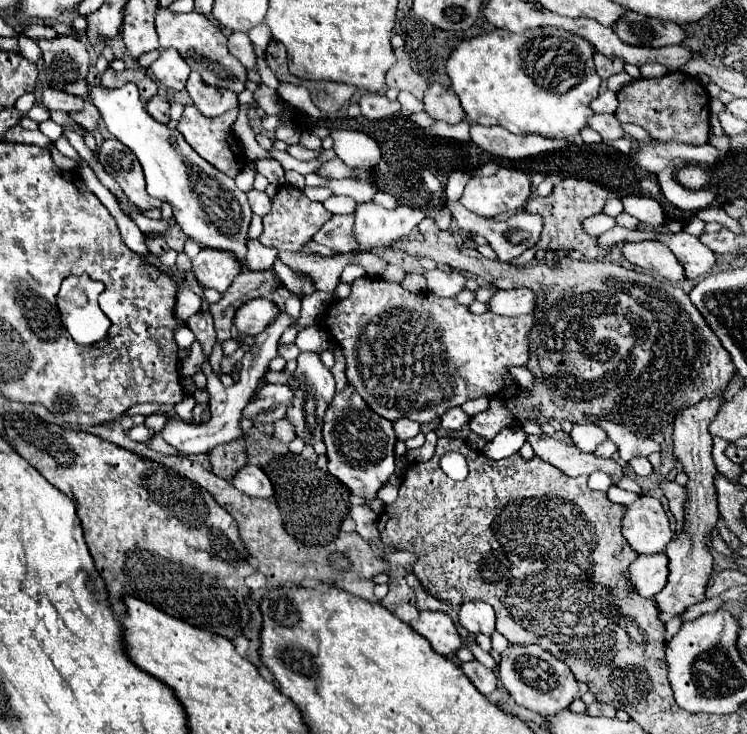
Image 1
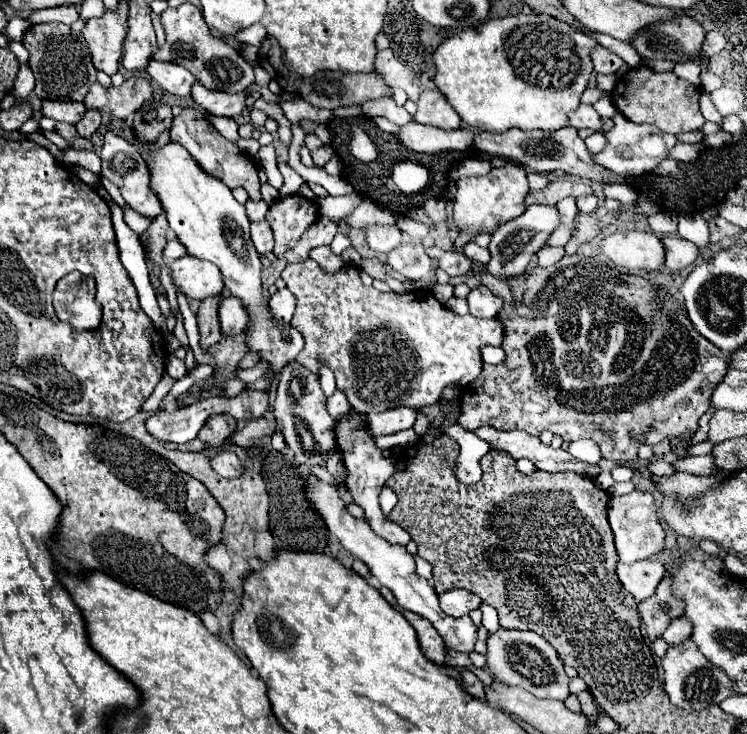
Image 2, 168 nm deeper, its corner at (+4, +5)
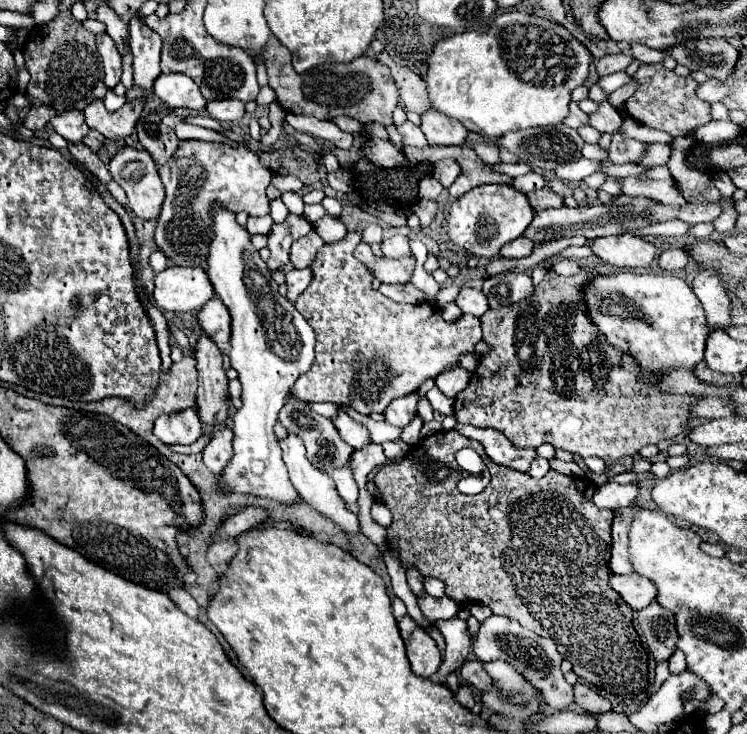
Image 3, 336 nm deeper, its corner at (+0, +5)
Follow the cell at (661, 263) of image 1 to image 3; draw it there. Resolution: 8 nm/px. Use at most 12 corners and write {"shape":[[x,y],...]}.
{"shape":[[631,234],[595,238],[591,250],[617,268],[647,268],[657,254]]}

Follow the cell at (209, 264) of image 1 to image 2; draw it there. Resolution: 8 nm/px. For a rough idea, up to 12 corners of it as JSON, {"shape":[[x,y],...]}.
{"shape":[[195,256],[171,264],[171,278],[193,300],[225,288],[221,270]]}

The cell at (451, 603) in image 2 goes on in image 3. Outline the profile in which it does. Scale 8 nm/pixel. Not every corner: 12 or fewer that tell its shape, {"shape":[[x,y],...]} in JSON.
{"shape":[[419,594],[417,604],[429,624],[449,620],[461,610],[453,600]]}

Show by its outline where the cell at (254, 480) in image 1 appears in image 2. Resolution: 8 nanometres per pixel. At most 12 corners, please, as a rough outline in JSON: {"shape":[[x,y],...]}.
{"shape":[[219,450],[211,466],[223,478],[245,472],[233,452]]}

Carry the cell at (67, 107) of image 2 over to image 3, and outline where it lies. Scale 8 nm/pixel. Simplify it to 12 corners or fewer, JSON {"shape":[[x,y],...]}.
{"shape":[[77,110],[55,116],[51,126],[69,142],[89,132]]}

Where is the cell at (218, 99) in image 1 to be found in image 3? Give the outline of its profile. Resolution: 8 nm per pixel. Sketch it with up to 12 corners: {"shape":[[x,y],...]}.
{"shape":[[239,100],[207,102],[219,122],[237,122],[245,114]]}

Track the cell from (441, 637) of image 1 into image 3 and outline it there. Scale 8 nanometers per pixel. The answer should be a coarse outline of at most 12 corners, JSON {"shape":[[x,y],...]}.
{"shape":[[409,616],[397,622],[411,670],[431,678],[441,664],[435,640]]}

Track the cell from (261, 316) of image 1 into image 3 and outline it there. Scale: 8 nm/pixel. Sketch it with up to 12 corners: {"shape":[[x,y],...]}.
{"shape":[[217,296],[195,314],[195,328],[229,342],[229,310]]}

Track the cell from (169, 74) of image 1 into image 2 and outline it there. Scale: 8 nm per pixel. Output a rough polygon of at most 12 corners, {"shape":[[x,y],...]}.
{"shape":[[151,60],[147,74],[163,90],[189,96],[193,74],[179,64]]}

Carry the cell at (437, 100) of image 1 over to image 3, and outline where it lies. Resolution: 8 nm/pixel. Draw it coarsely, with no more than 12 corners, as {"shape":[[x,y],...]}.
{"shape":[[433,112],[421,116],[431,146],[463,146],[461,122]]}

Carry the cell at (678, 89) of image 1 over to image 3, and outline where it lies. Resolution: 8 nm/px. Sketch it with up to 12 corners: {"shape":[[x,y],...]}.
{"shape":[[641,64],[625,110],[637,122],[693,134],[711,120],[697,82]]}

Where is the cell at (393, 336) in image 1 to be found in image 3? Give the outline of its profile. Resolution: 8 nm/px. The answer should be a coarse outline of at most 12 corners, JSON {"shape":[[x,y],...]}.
{"shape":[[361,234],[317,252],[289,398],[383,412],[483,338],[373,290]]}

